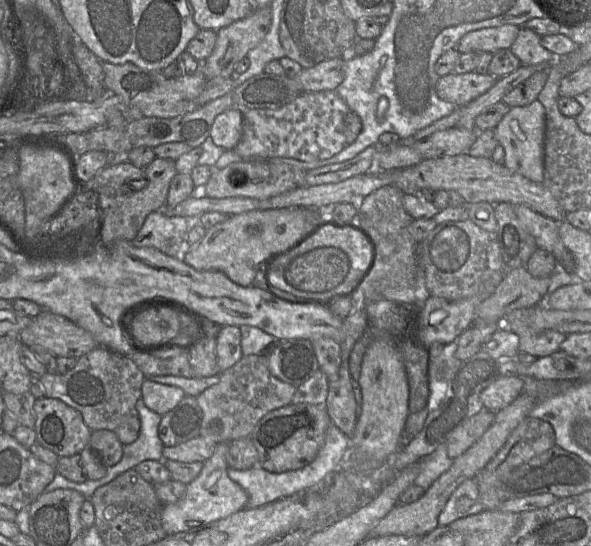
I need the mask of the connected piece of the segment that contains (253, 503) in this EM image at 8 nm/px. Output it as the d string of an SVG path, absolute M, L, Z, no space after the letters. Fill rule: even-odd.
M330 423L324 444L313 462L307 466L283 473L272 473L260 467L248 470L235 470L228 467L229 478L240 485L248 494L246 508L258 508L279 499L323 486L328 478L338 471L346 460L350 448L350 439L333 423Z

